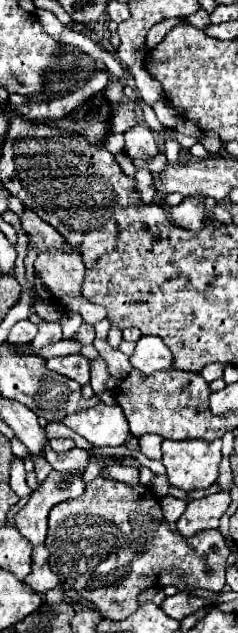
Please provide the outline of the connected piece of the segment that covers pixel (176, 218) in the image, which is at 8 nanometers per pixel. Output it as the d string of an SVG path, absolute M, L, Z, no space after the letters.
M186 197L180 205L170 209L170 217L172 223L182 227L182 229L190 229L190 231L200 231L204 227L202 219L204 219L204 199L206 197Z

